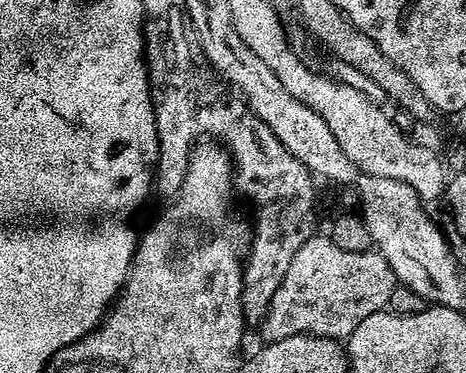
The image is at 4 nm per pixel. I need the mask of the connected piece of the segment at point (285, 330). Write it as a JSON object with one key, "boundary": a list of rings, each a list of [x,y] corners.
{"boundary":[[[313,236],[297,248],[297,254],[289,263],[289,272],[285,272],[285,280],[281,280],[281,288],[273,292],[273,300],[267,309],[267,315],[261,320],[264,339],[267,342],[285,340],[285,336],[312,334],[322,338],[346,340],[365,320],[365,316],[373,316],[378,310],[387,309],[389,296],[393,296],[393,288],[397,284],[393,270],[382,255],[374,248],[353,252],[337,248],[327,236]]]}

